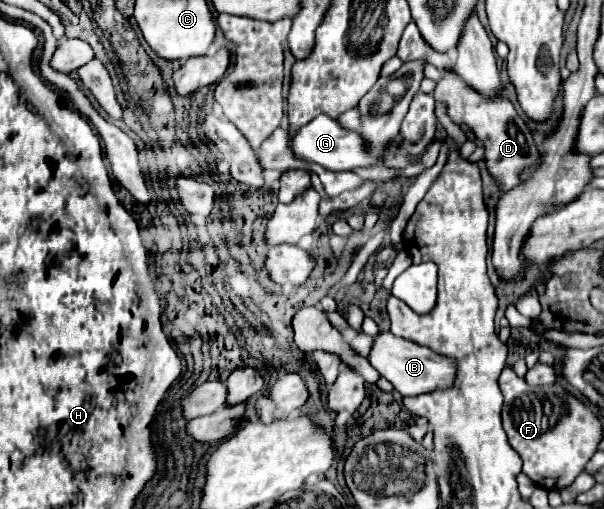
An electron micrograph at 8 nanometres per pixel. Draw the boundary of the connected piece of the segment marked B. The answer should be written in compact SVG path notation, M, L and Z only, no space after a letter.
M391 332L374 337L368 360L378 370L380 376L384 376L386 380L392 382L392 386L402 396L416 396L422 392L432 392L434 388L446 388L454 380L454 362L450 358L444 358L426 346L420 346L412 340L397 337Z

